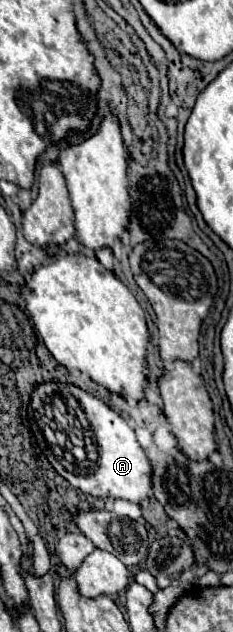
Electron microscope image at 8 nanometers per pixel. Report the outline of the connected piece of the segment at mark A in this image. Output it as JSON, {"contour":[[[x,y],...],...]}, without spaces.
{"contour":[[[59,381],[39,383],[39,385],[35,385],[35,389],[31,393],[31,403],[37,403],[37,399],[45,399],[45,395],[53,395],[53,393],[61,393],[61,391],[73,395],[81,403],[81,409],[85,411],[85,415],[93,427],[93,437],[97,443],[99,457],[95,461],[93,471],[71,471],[71,469],[63,467],[59,473],[73,487],[81,489],[83,493],[95,495],[95,497],[115,497],[115,499],[127,499],[133,503],[141,503],[141,499],[147,499],[149,489],[151,489],[151,485],[149,485],[151,463],[135,439],[135,431],[107,403],[103,403],[99,397],[95,397],[95,395],[83,391],[81,387],[75,387],[75,385],[63,385]]]}

